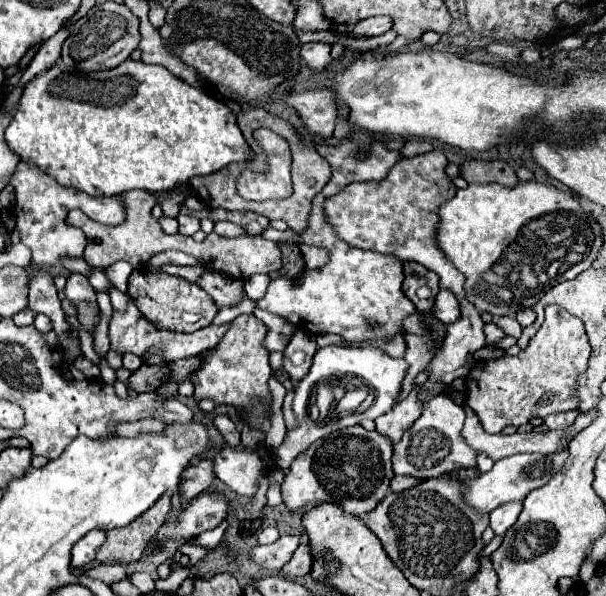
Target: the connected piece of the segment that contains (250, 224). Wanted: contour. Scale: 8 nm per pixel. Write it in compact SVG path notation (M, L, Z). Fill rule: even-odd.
M203 210L201 216L209 216L213 222L217 220L229 220L233 224L239 224L249 234L263 234L271 226L271 220L267 216L255 214L255 212L225 212L225 210Z

